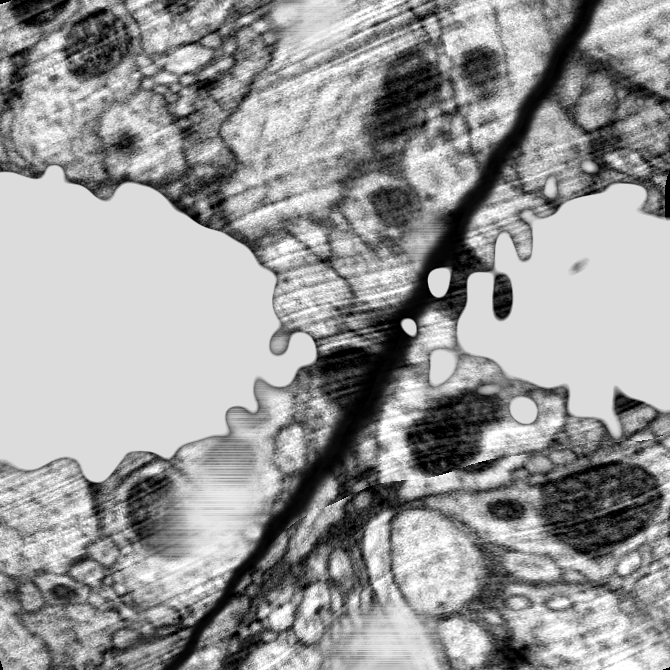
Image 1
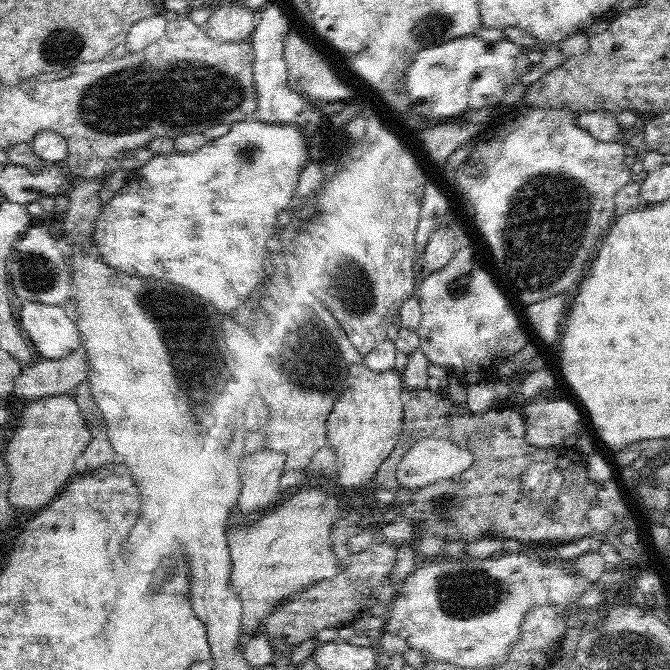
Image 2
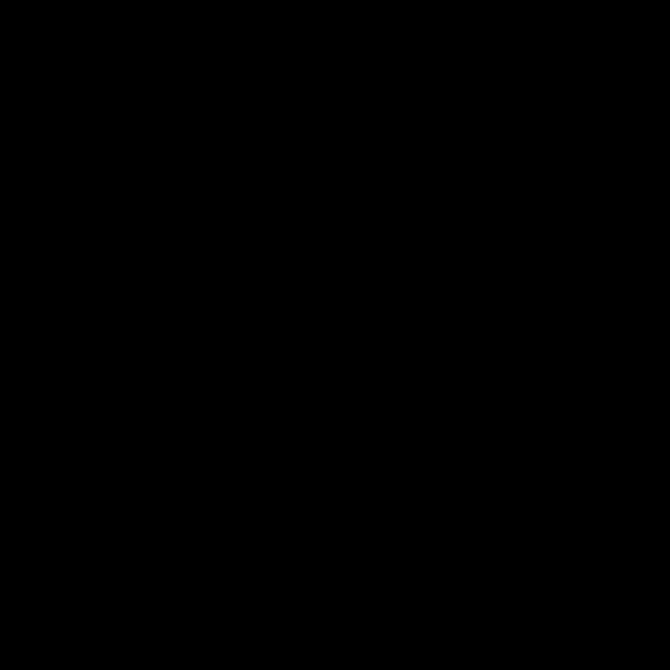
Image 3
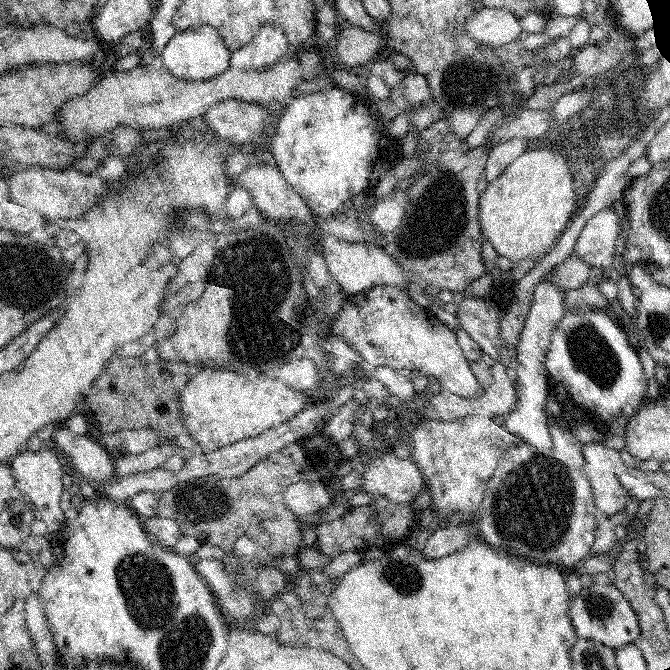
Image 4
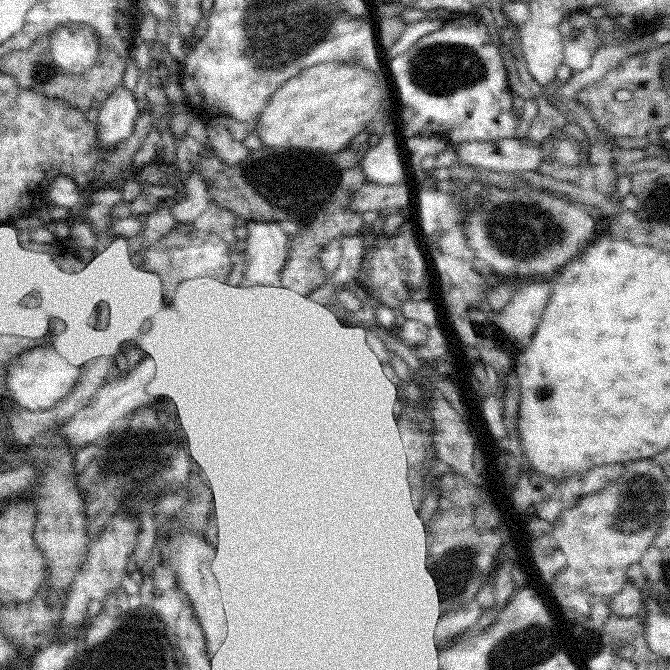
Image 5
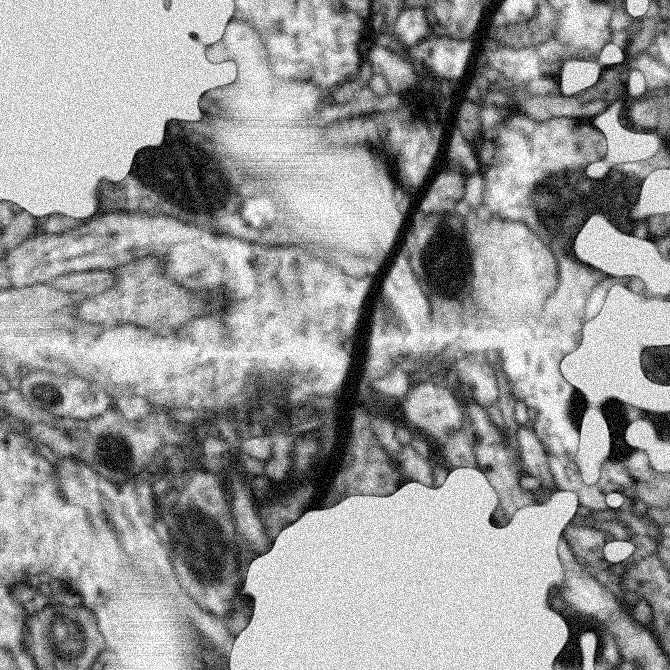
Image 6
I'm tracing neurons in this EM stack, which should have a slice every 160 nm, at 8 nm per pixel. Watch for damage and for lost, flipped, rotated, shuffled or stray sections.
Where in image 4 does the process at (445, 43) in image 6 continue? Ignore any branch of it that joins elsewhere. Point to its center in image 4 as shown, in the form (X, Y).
(498, 28)

